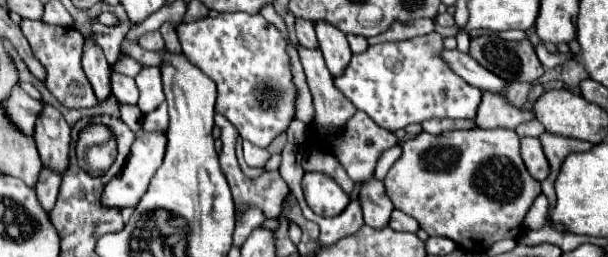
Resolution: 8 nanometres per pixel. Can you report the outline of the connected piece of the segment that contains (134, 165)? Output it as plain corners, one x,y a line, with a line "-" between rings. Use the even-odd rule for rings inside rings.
138,131
136,133
136,141
132,143
130,157
128,157
124,169
106,185
104,195
102,195
102,203
106,207
118,207
118,209
122,209
122,207
134,207
140,201
140,197
146,193
152,175
162,165
164,149
166,149
166,133
164,131
152,131
152,133

